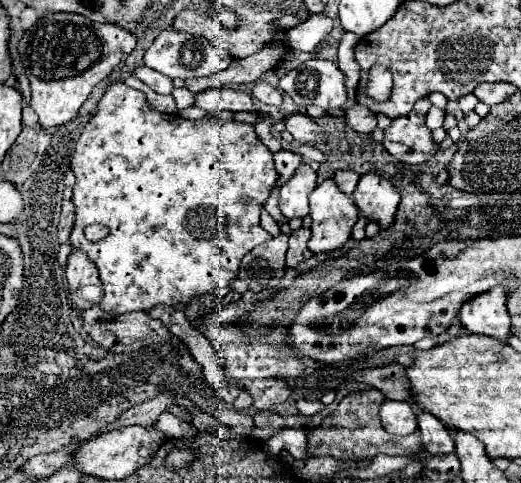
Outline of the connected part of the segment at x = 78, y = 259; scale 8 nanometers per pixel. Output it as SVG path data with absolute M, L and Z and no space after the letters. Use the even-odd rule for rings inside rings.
M72 248L72 254L68 256L68 262L66 262L66 280L70 284L74 308L86 310L92 304L98 304L102 300L100 296L82 296L82 288L86 288L86 286L102 288L96 264L86 256L86 252Z

